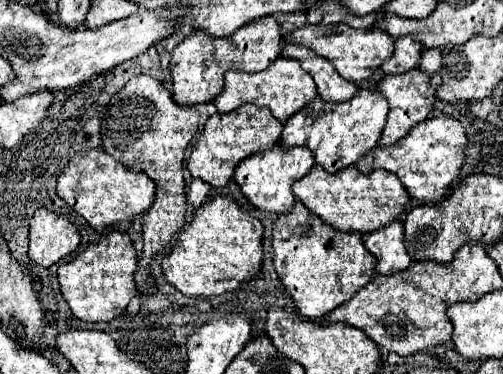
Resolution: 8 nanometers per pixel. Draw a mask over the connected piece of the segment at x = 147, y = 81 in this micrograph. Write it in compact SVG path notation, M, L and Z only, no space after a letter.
M133 76L121 92L117 92L105 106L101 118L101 142L109 152L129 170L145 172L155 182L155 200L147 212L143 212L143 256L135 272L139 292L151 292L153 280L149 278L151 256L161 252L185 224L185 180L183 180L183 156L187 144L193 140L199 128L199 112L193 106L179 106L171 92L151 76Z

